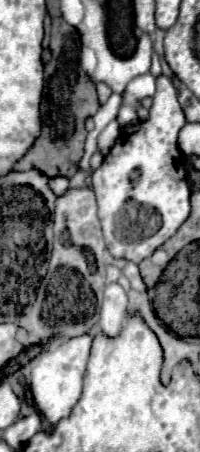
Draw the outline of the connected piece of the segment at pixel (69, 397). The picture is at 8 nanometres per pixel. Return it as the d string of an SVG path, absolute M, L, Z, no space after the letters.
M78 336L78 338L66 340L58 348L40 354L38 364L32 368L30 392L34 398L34 406L52 426L70 414L70 410L74 408L74 404L82 394L82 378L90 356L90 344L92 344L90 336Z

